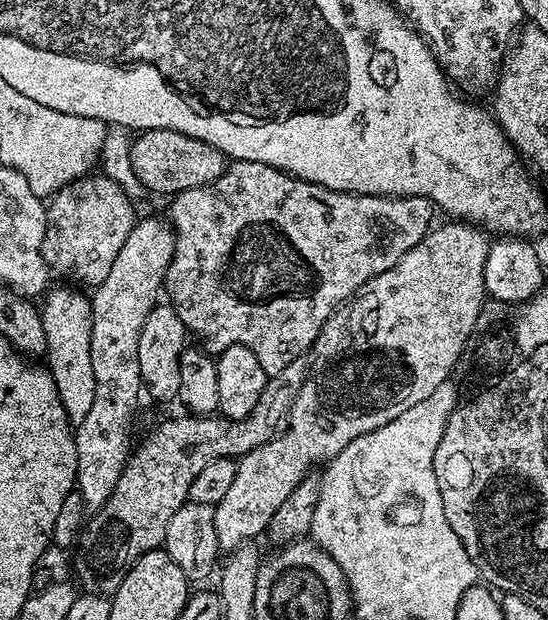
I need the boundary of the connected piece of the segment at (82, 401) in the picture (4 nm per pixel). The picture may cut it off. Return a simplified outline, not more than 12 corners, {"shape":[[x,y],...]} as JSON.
{"shape":[[90,297],[42,299],[46,369],[73,426],[93,405]]}

